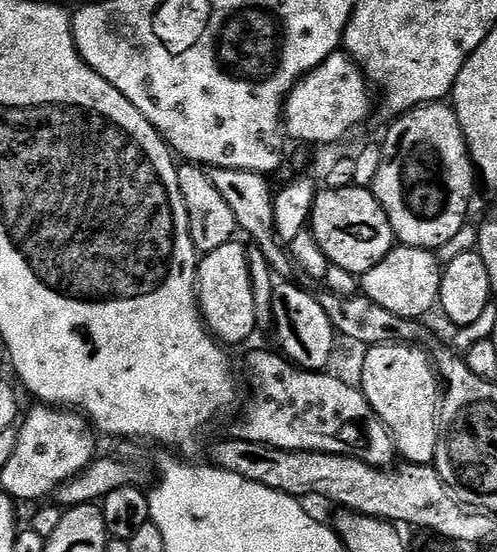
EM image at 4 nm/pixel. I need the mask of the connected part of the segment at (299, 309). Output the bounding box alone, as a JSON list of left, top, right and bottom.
[273,282,335,372]

